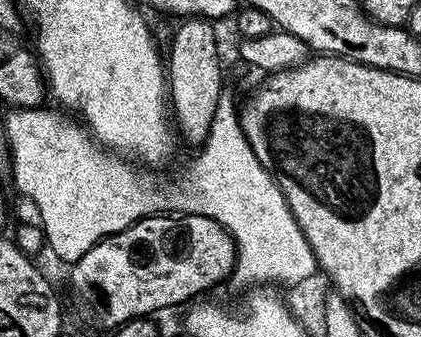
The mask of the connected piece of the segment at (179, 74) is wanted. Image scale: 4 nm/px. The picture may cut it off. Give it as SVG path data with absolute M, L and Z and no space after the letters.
M185 17L172 38L172 51L166 54L166 78L170 83L170 108L178 130L188 142L203 144L210 132L219 94L226 87L220 71L220 42L211 21L204 17Z

